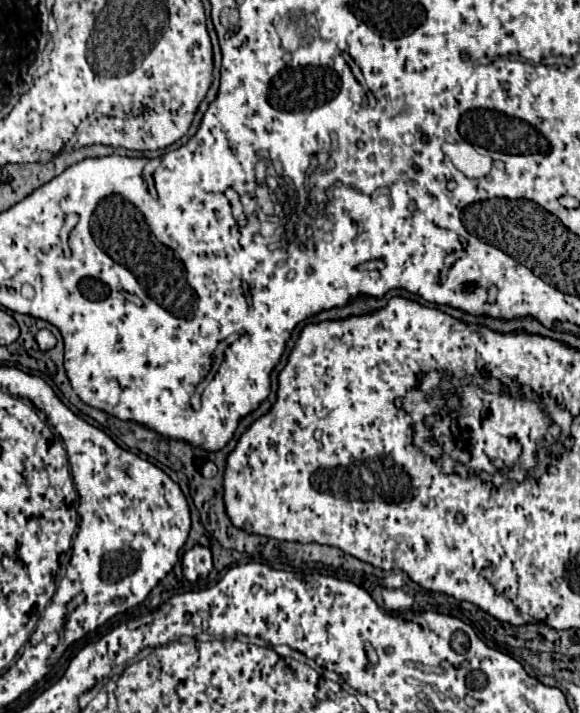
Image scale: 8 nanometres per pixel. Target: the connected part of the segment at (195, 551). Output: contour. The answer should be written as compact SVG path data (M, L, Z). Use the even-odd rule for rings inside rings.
M194 545L192 549L188 549L182 557L182 571L184 571L184 577L188 581L208 577L208 573L212 571L210 549L202 547L202 545Z

